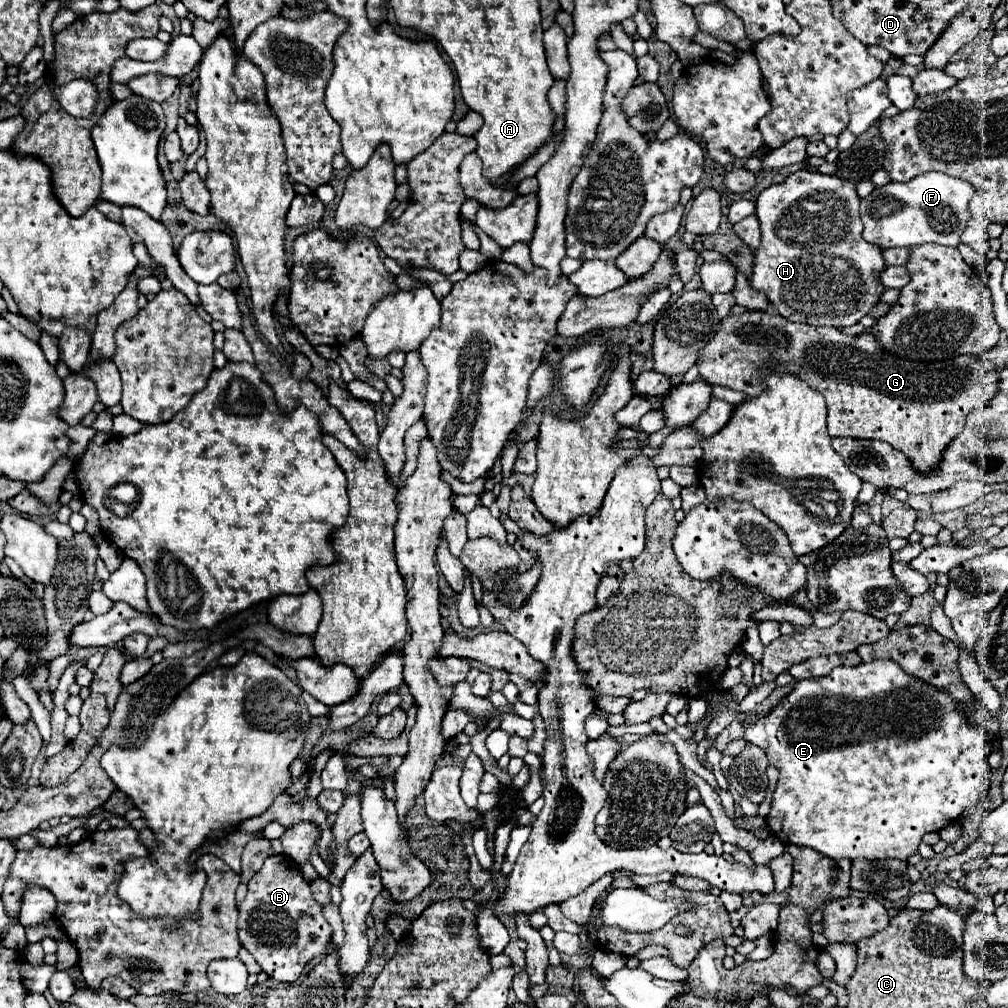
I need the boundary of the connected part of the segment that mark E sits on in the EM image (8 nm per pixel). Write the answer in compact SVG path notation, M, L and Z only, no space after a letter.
M874 660L870 664L858 664L854 668L848 666L838 666L834 668L828 676L820 678L810 678L810 680L796 680L794 692L778 704L778 708L770 710L770 716L764 716L744 732L744 740L750 744L762 748L768 756L768 764L778 768L780 778L778 786L772 794L772 804L770 812L766 816L770 832L784 844L796 844L796 846L806 846L814 848L816 852L822 852L824 856L832 860L890 860L898 858L906 862L912 854L918 852L918 844L922 842L922 836L926 832L938 832L944 826L952 824L968 806L974 802L982 800L984 794L988 792L990 784L990 768L988 768L988 754L990 754L990 736L976 728L972 722L966 720L962 712L956 710L956 702L946 696L946 692L936 690L934 686L908 676L894 660Z

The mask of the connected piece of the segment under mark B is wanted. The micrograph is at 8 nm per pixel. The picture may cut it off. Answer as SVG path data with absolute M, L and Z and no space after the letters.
M282 854L266 858L262 870L250 878L248 894L240 904L238 932L242 946L256 958L262 970L278 982L298 980L304 964L322 954L332 936L322 906L312 898L310 884L302 878L300 866Z

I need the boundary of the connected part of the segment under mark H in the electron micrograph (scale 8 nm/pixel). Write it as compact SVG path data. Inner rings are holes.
M800 170L792 176L788 176L782 184L774 184L766 190L762 190L762 194L756 200L756 216L760 220L760 228L762 228L762 244L758 246L758 250L754 252L754 274L752 274L752 286L760 292L766 294L766 298L770 300L770 304L778 310L780 316L784 316L790 322L804 322L804 324L812 324L812 326L834 326L834 328L844 328L844 326L852 326L856 324L862 316L866 316L870 312L870 308L878 302L884 286L880 282L880 290L878 290L878 276L880 272L886 268L884 260L882 260L882 250L874 244L868 244L862 238L862 222L860 222L860 214L858 214L858 206L860 206L860 198L854 190L854 184L850 180L840 180L836 176L826 176L826 174L818 174L818 172L810 172L810 170ZM820 242L824 244L824 252L816 254L816 246Z

